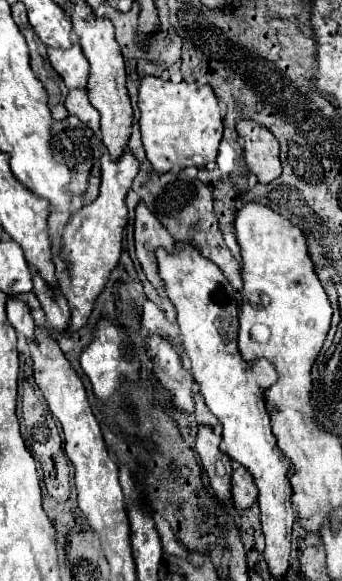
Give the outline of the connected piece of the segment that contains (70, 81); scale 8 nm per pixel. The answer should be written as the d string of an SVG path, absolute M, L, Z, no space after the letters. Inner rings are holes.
M72 45L70 49L48 49L48 57L68 89L86 89L90 67L80 45Z

